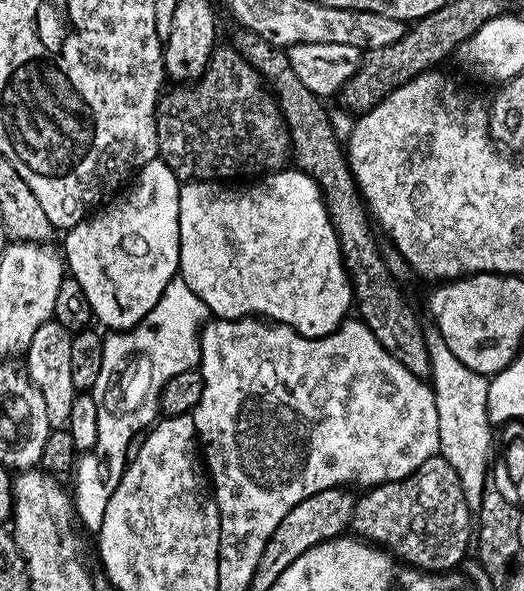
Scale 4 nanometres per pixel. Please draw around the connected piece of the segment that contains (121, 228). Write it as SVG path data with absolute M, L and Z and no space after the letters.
M161 161L146 163L137 172L133 183L134 188L127 193L126 199L119 203L107 202L101 209L95 210L92 217L83 219L77 227L69 228L67 235L70 236L66 239L64 250L69 274L86 291L87 300L93 308L93 318L97 322L110 323L111 332L131 331L135 323L150 312L166 284L176 277L176 260L180 253L180 245L176 242L176 180L172 169Z

